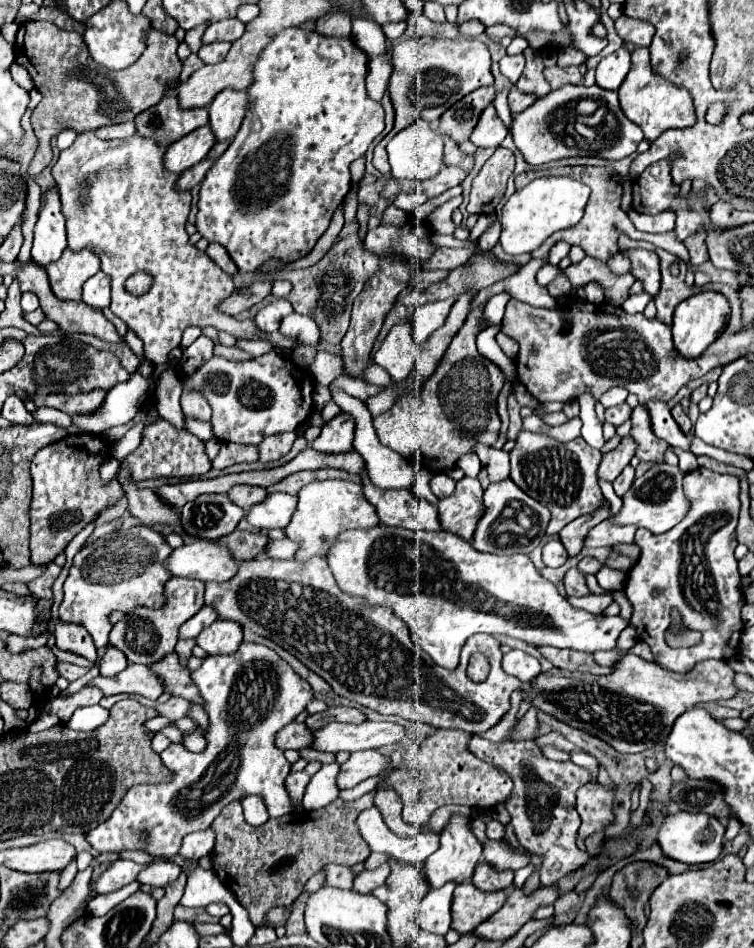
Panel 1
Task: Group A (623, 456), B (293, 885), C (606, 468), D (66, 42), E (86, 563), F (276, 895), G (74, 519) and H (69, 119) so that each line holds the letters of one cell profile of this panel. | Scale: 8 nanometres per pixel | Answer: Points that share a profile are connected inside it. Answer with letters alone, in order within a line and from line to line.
A C
B F
D H
E
G

